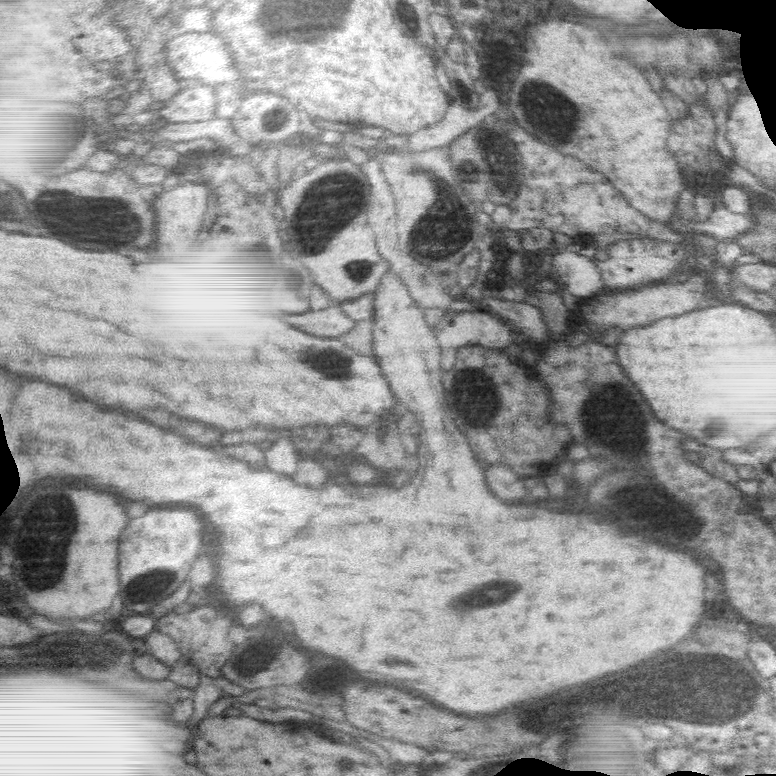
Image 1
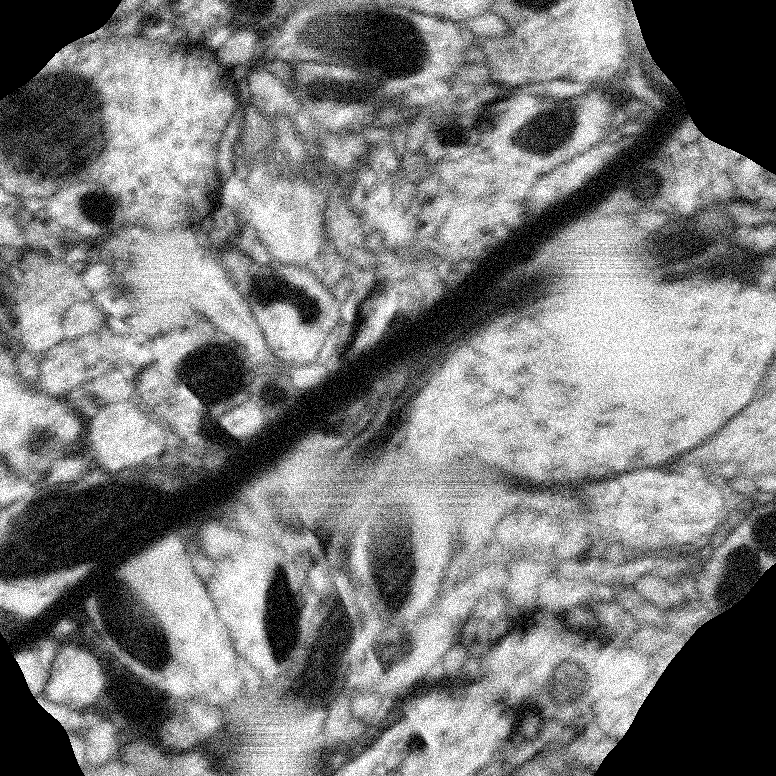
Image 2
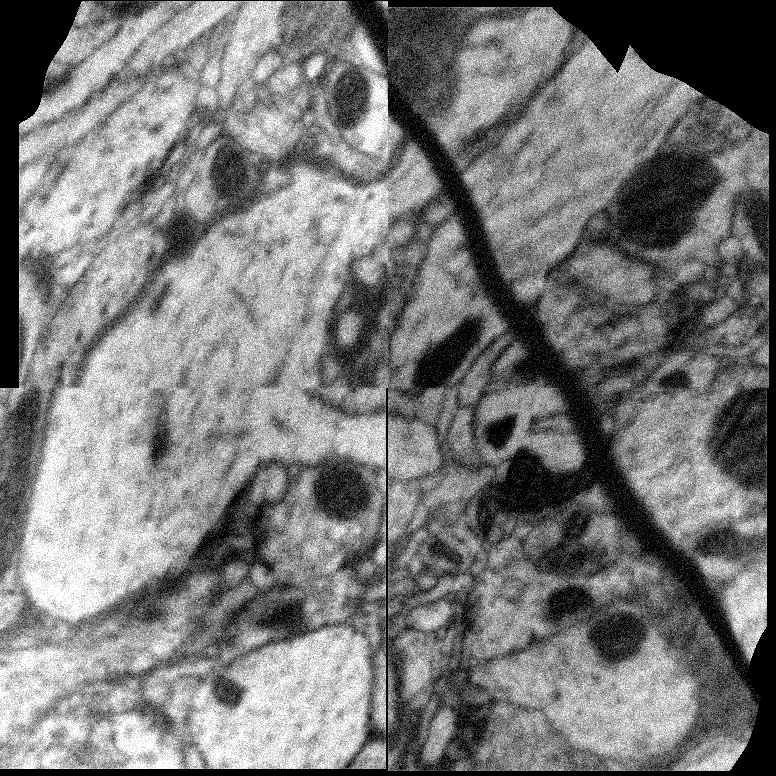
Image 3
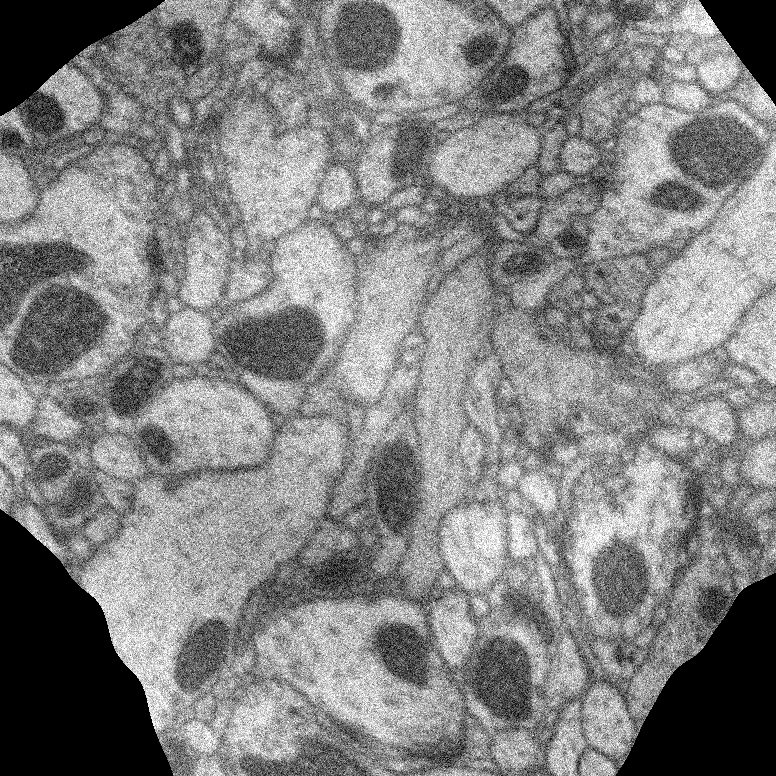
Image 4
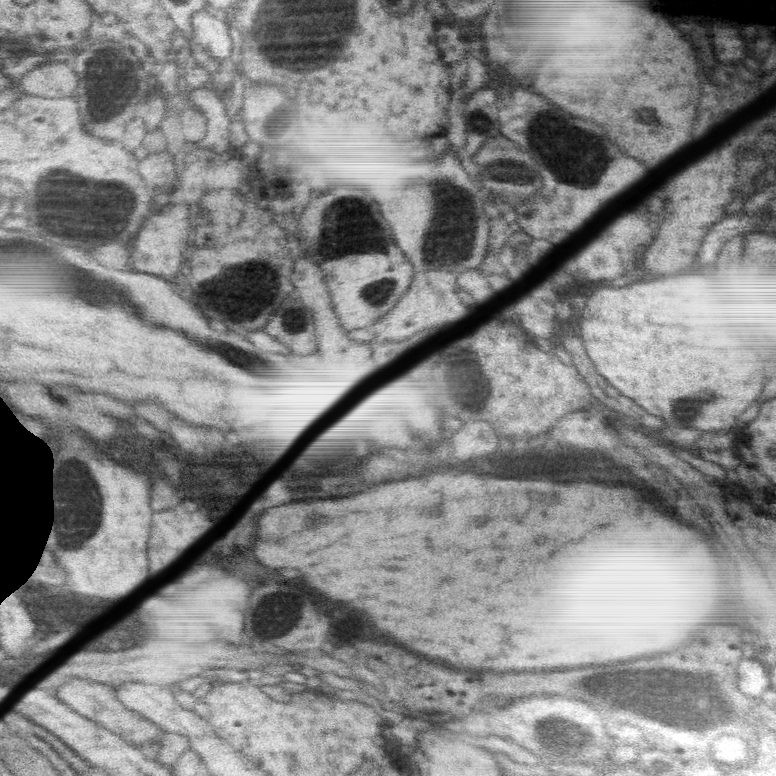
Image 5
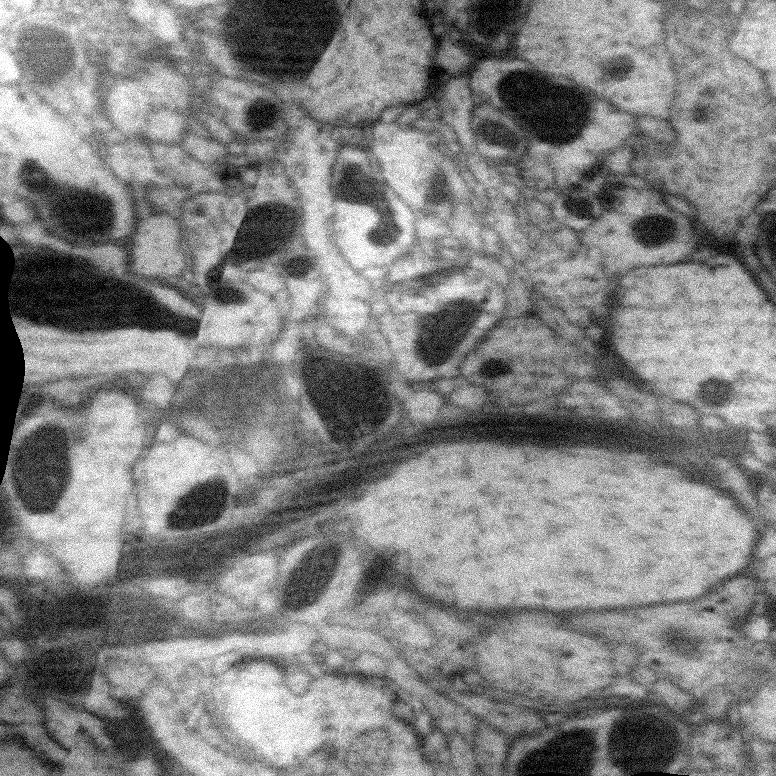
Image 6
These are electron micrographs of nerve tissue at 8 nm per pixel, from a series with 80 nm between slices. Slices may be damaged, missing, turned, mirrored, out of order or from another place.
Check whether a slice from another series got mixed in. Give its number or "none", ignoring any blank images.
4

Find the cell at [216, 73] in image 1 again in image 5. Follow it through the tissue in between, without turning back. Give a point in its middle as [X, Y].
[213, 34]

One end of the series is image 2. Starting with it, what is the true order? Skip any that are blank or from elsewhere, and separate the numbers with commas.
2, 6, 5, 3, 1

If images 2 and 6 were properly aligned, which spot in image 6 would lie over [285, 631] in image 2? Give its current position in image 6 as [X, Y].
[201, 506]

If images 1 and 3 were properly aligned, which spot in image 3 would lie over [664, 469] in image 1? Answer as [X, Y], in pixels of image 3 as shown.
[198, 629]

